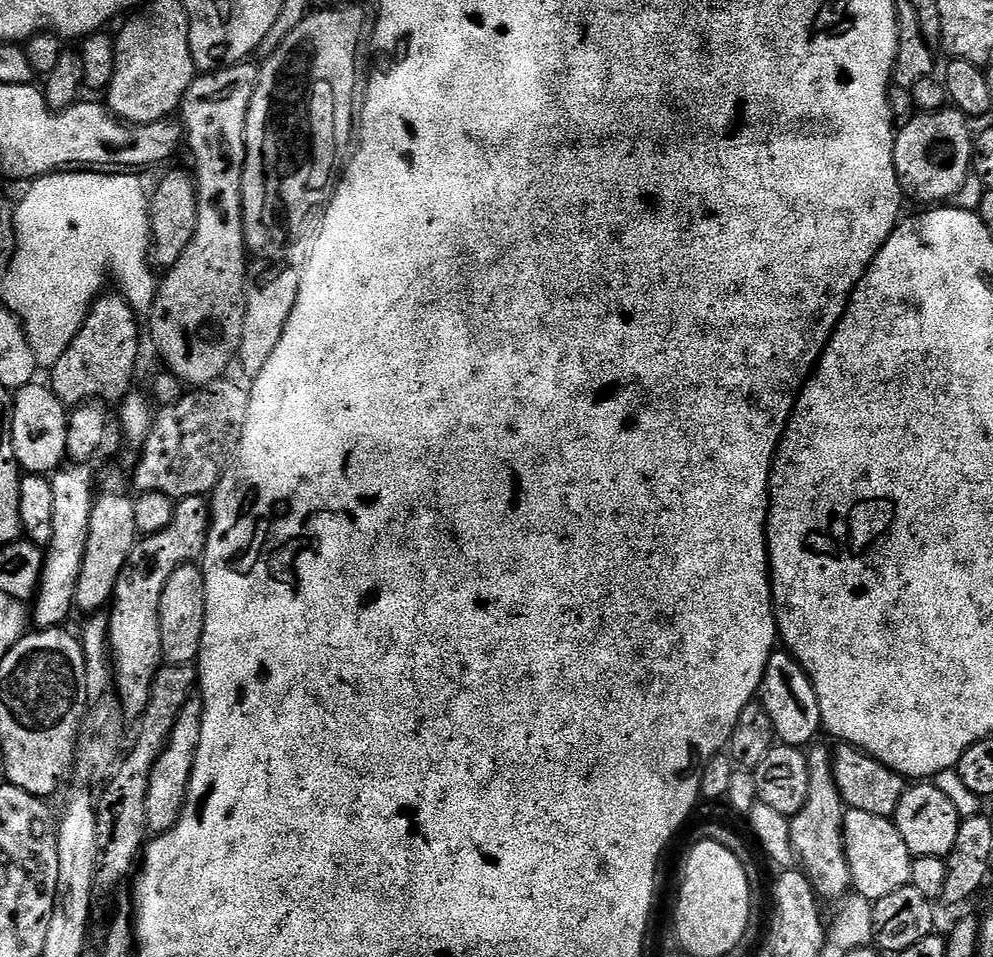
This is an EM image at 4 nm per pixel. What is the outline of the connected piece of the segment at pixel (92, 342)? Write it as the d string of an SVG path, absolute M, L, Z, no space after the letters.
M114 290L114 292L105 291L103 294L96 297L92 301L91 308L88 309L88 316L84 320L83 326L78 330L78 334L74 338L74 342L70 342L70 346L66 350L66 354L62 354L62 358L58 358L58 362L50 370L50 376L52 376L52 381L50 381L50 387L52 393L59 398L65 406L75 406L77 404L86 404L89 402L109 402L108 400L116 400L115 402L123 401L124 397L128 395L129 392L133 391L134 384L132 384L132 375L136 372L136 359L140 356L140 328L142 332L142 324L138 321L138 314L132 309L131 304L124 298L119 291Z

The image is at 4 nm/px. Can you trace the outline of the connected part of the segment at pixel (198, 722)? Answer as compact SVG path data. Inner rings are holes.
M199 698L188 700L186 706L182 706L182 714L178 714L178 722L174 722L174 730L170 734L168 745L162 750L158 762L154 762L154 770L150 774L150 794L147 795L146 802L149 833L169 832L180 820L190 786L190 774L194 770L198 754L198 740L202 738L203 713L203 700Z

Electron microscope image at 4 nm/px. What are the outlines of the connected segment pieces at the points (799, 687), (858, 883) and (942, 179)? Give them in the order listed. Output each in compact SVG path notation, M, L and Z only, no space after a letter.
M777 650L773 652L770 662L766 662L766 674L760 683L758 703L764 707L766 714L770 714L779 743L803 749L804 744L811 745L811 740L821 735L822 710L818 706L818 694L804 667L788 651Z
M848 808L844 813L844 849L855 895L875 902L886 898L886 894L894 894L894 890L911 885L910 870L914 857L889 817Z
M945 106L939 112L920 112L913 116L909 124L903 125L896 133L894 146L894 162L896 172L900 175L900 183L907 195L921 200L921 205L936 206L941 202L951 201L960 192L960 187L972 172L972 145L974 132L968 129L969 117L957 112L955 107Z

